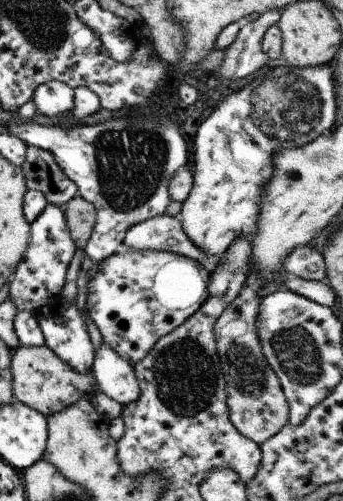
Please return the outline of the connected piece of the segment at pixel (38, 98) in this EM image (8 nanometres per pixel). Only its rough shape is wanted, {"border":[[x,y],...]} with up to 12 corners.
{"border":[[64,82],[42,84],[31,98],[37,114],[59,117],[74,109]]}

